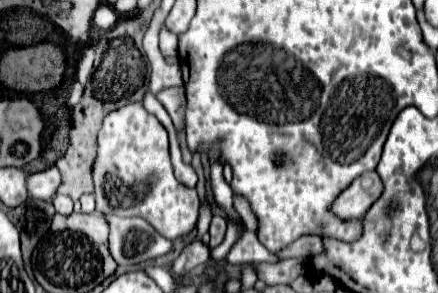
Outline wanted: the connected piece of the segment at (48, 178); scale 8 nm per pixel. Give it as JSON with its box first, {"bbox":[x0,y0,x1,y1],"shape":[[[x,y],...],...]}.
{"bbox":[26,167,60,199],"shape":[[[48,167],[32,173],[26,177],[26,187],[34,199],[52,199],[56,195],[56,187],[60,187],[60,171],[56,171],[56,167]]]}

